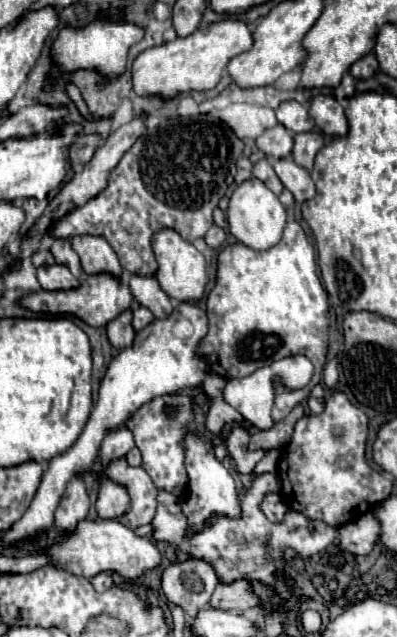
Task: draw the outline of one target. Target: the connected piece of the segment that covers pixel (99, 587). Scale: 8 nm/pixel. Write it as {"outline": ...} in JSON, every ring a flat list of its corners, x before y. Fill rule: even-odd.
{"outline":[[97,574,95,578,91,578,91,584,97,592,105,592,113,586,113,580,111,580,111,574]]}

